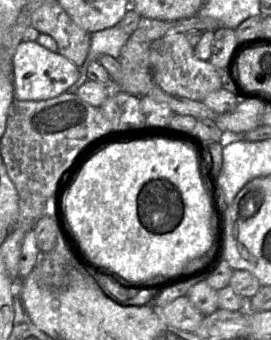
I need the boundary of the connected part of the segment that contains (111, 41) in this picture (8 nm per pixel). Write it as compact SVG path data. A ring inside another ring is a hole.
M119 24L112 28L92 33L89 54L83 66L79 68L80 77L74 84L76 88L88 81L87 68L91 62L97 61L101 55L109 55L118 59L129 37L130 35Z

